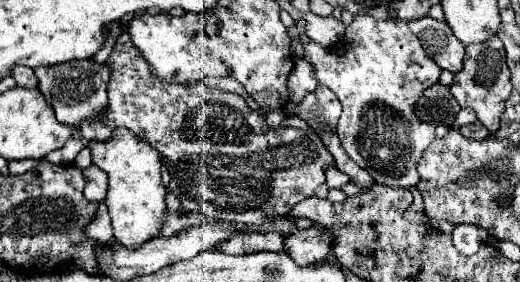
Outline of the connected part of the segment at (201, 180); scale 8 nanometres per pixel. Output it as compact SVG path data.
M126 33L118 37L114 51L108 57L108 65L112 67L108 85L108 111L100 121L82 123L82 135L88 141L102 141L110 139L114 129L126 127L138 137L144 137L164 157L172 177L168 191L180 199L186 211L202 211L208 217L216 217L232 225L258 227L262 217L286 217L286 213L296 203L312 197L316 187L326 183L324 171L334 165L334 157L312 129L270 129L264 117L252 111L248 103L234 93L212 89L202 81L192 85L168 85L160 79L154 79L154 75L150 75L150 67L146 67L146 61L130 47Z

